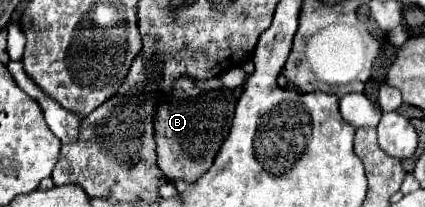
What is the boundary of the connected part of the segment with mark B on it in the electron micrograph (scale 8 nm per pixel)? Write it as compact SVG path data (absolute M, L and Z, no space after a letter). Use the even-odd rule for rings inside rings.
M179 78L173 92L157 108L157 164L163 174L175 182L197 182L213 164L225 142L231 120L235 114L235 96L223 86L219 78L205 82L191 82L191 78Z

